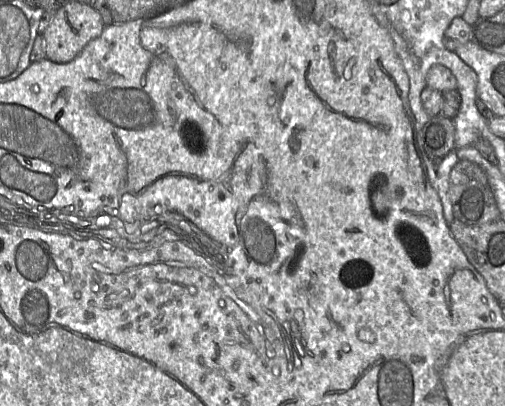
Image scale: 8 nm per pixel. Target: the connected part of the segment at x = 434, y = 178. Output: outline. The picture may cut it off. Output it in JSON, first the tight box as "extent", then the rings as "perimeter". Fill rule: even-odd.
{"extent":[424,150,459,224],"perimeter":[[[453,150],[441,159],[432,159],[432,157],[428,156],[425,156],[424,159],[429,181],[440,198],[445,220],[450,224],[455,217],[453,215],[452,204],[449,199],[449,175],[452,168],[459,161],[457,152]]]}

